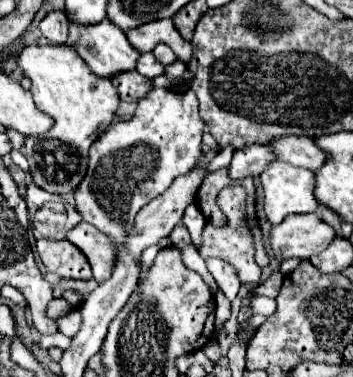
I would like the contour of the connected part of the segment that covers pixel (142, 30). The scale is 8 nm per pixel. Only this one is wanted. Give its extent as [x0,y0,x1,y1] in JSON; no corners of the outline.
[126,19,192,63]

